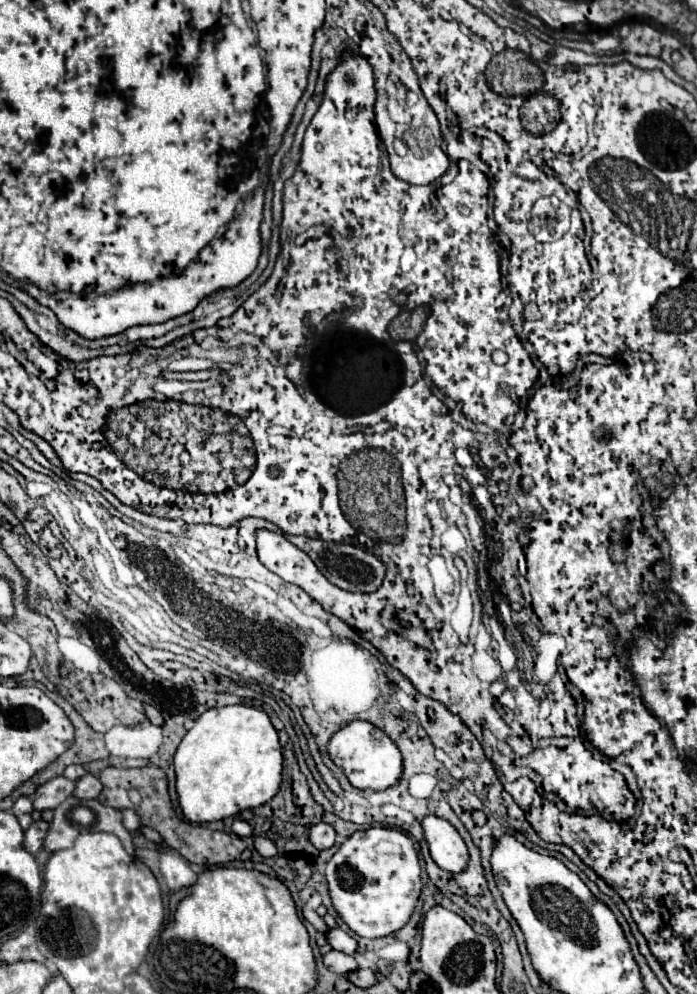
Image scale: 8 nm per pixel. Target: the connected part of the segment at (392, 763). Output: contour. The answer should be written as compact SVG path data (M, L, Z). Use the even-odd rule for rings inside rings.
M354 720L340 728L326 746L330 760L342 768L354 788L360 790L386 790L398 782L402 774L402 756L396 744L376 726L364 720Z

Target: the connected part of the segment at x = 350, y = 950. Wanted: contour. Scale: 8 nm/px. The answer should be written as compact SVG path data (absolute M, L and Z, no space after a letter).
M330 928L326 932L326 938L328 938L328 942L334 950L340 950L344 954L354 954L356 952L356 940L348 932L344 932L342 928Z

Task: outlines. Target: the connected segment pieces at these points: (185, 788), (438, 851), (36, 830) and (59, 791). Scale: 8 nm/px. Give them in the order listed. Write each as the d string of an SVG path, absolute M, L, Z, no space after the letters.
M242 704L210 708L194 722L194 726L186 732L186 736L178 744L178 750L174 754L174 770L176 770L178 804L186 820L202 824L236 816L246 808L266 804L278 792L282 772L282 752L278 734L270 718L262 710Z
M434 814L424 816L422 830L430 848L430 856L442 870L456 874L466 868L468 862L466 844L448 820L438 818Z
M38 820L38 822L32 822L30 828L24 832L24 850L28 850L30 854L36 854L40 848L42 848L42 840L44 840L44 834L48 830L48 822L44 820Z
M56 776L56 778L52 778L52 780L48 780L48 782L44 782L42 786L36 788L36 794L34 794L34 800L32 800L34 810L40 810L40 812L46 810L46 808L54 810L72 792L74 792L74 782L64 778L64 776Z

